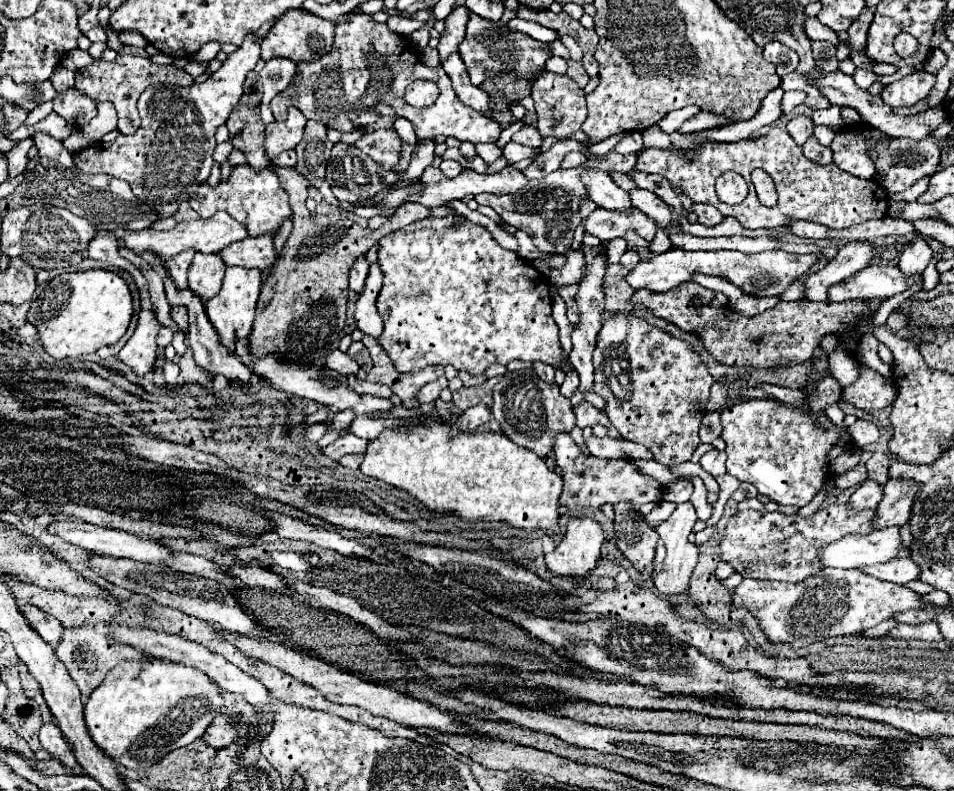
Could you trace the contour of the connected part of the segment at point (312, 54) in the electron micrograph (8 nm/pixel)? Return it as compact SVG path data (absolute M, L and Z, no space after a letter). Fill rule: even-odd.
M302 9L286 11L276 21L276 25L270 29L266 39L262 41L262 59L270 61L276 57L286 57L286 59L292 59L294 63L316 61L332 49L332 41L334 41L334 23L332 21L320 19L320 17L306 13Z

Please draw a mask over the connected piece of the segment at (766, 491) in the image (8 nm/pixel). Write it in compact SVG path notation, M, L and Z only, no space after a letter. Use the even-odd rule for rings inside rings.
M748 399L722 411L722 427L722 439L726 441L728 455L728 473L740 481L752 483L760 495L766 495L778 505L804 507L822 491L828 477L828 453L834 447L840 429L832 427L832 431L820 431L812 419L812 411L792 411L792 407L770 399Z

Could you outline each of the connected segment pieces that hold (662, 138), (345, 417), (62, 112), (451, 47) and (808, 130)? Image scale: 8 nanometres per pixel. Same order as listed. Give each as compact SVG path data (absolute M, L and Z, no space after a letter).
M658 125L648 127L642 133L642 137L644 137L644 147L660 147L660 149L664 149L664 147L670 147L672 145L668 133L664 133Z
M342 411L340 415L332 415L332 417L330 417L330 423L328 423L328 431L330 431L330 429L336 429L336 431L346 429L354 417L356 417L354 411Z
M68 89L64 95L54 97L54 113L64 117L72 127L80 127L96 117L96 103L80 95L76 89Z
M456 7L444 21L446 21L446 29L440 37L440 45L438 45L438 55L440 61L444 61L448 55L458 51L458 45L464 39L464 31L466 31L466 23L468 23L468 9L466 7Z
M798 115L798 117L794 117L792 121L788 121L786 131L788 131L788 133L792 135L792 139L802 147L802 145L808 141L808 137L812 135L812 131L814 131L814 123L810 121L810 117Z

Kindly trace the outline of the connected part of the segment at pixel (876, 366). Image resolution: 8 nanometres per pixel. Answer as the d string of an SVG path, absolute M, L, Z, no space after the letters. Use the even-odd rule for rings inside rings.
M873 333L863 335L858 346L857 360L880 373L883 377L890 378L893 370L891 364L883 363L878 356L878 339Z

